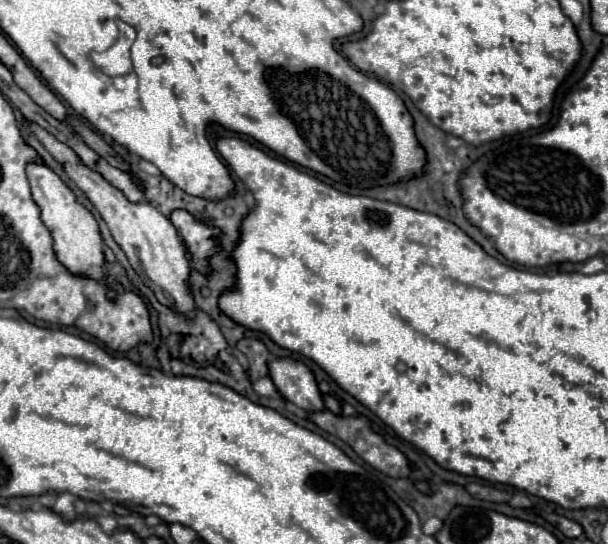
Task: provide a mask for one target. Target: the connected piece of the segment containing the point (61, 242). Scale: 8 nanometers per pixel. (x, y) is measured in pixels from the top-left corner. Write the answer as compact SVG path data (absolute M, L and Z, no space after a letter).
M32 162L26 166L28 182L32 188L32 198L40 206L42 222L48 226L54 238L54 250L58 260L72 272L88 278L96 278L106 282L104 274L104 252L102 252L102 236L94 216L76 200L72 190L42 162Z

